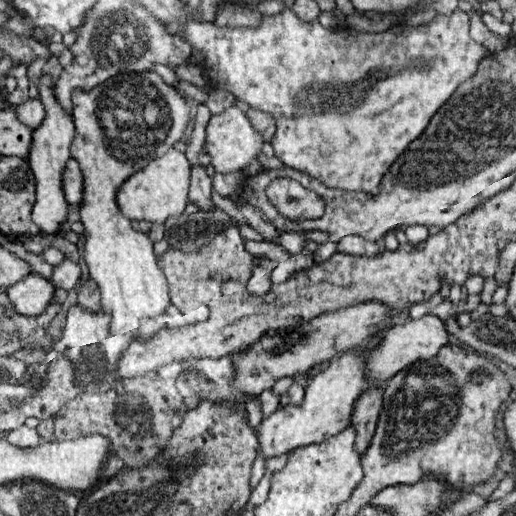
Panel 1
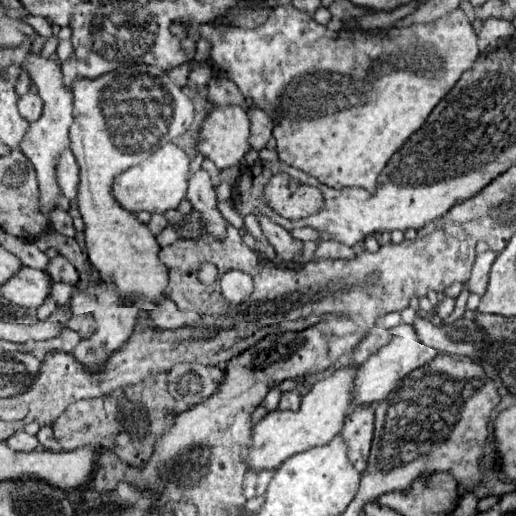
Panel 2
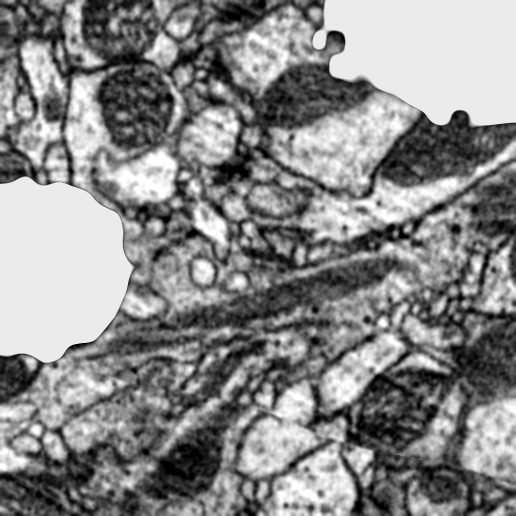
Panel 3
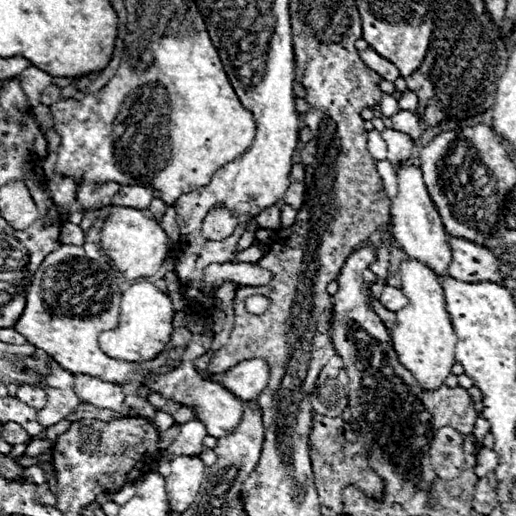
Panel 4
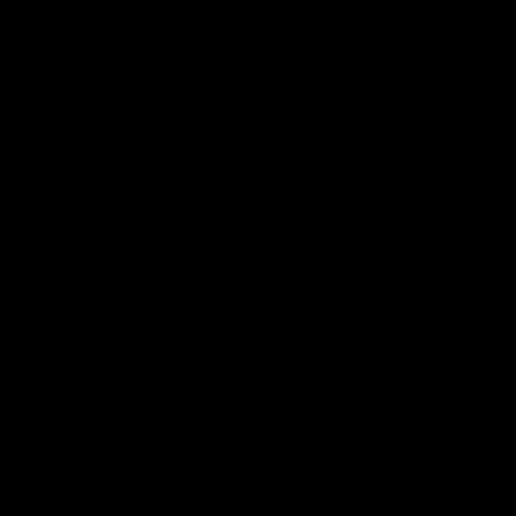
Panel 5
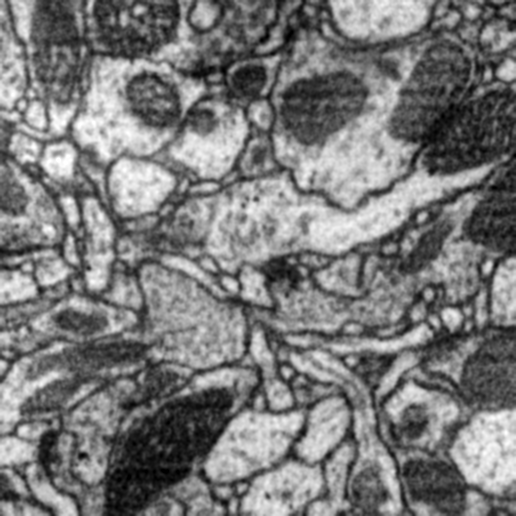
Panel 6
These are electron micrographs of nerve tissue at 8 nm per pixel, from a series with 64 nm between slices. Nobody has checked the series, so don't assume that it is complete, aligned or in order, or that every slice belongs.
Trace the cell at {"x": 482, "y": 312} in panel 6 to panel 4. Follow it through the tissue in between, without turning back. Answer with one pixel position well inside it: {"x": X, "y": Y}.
{"x": 388, "y": 69}

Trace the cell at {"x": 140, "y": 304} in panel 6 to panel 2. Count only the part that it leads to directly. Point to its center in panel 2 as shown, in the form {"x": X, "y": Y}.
{"x": 166, "y": 317}

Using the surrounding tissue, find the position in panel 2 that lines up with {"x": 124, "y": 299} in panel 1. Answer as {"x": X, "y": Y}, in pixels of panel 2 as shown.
{"x": 126, "y": 293}

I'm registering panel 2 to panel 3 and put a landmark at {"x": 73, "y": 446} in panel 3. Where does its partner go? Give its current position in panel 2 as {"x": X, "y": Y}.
{"x": 69, "y": 443}

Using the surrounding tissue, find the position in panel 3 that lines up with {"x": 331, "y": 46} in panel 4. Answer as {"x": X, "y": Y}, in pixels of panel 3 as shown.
{"x": 467, "y": 229}

